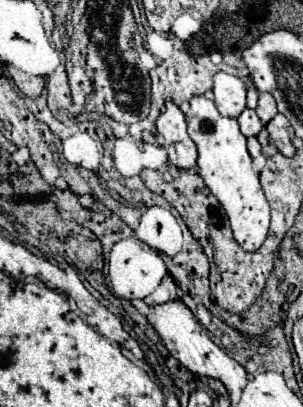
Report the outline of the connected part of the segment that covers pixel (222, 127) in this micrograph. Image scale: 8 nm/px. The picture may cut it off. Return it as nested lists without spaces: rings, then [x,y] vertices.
[[[194,96],[190,100],[186,122],[188,136],[198,146],[198,174],[226,210],[236,242],[246,252],[256,252],[268,236],[270,208],[264,198],[258,174],[252,170],[252,158],[246,150],[246,138],[242,136],[238,122],[234,118],[220,116],[214,100],[206,96]]]

